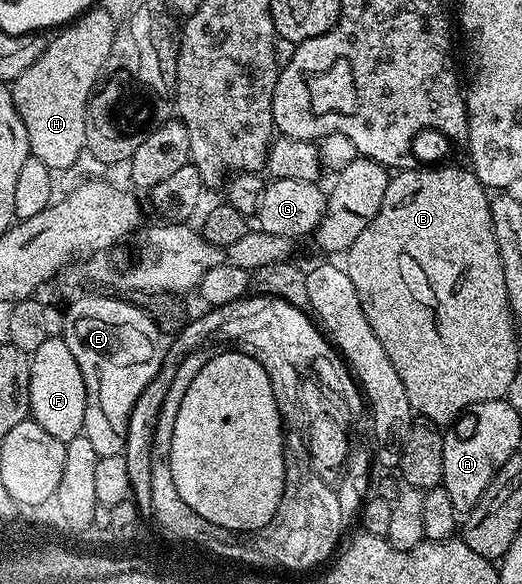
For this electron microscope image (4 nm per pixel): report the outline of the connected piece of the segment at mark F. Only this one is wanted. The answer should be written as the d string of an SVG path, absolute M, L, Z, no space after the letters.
M52 335L36 347L30 359L30 417L48 435L55 439L70 441L79 436L84 427L84 411L86 410L86 388L84 375L76 363L72 351L68 351L68 343L64 343L61 336Z

